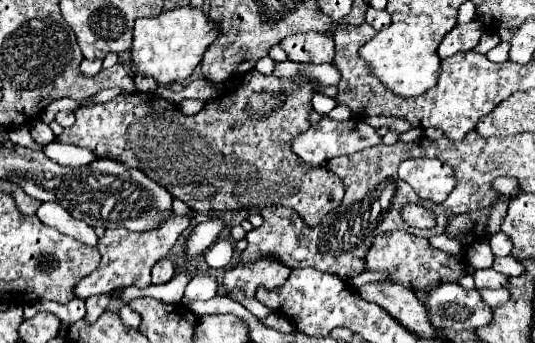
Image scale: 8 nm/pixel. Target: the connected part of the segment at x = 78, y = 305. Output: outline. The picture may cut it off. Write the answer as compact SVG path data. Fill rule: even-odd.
M75 297L67 305L59 305L59 303L53 303L53 301L37 301L37 303L31 303L31 305L25 305L25 317L35 315L37 311L55 313L65 325L71 325L71 323L83 319L87 309L85 309L85 299L79 299L79 297Z

